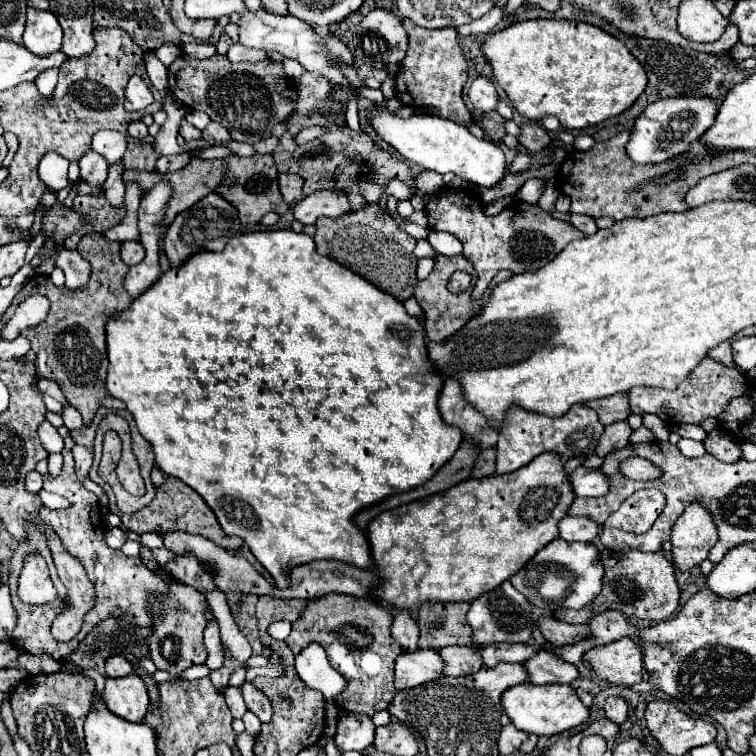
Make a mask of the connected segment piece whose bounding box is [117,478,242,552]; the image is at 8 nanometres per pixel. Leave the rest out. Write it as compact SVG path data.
M166 478L166 482L160 486L160 490L156 492L156 498L152 500L150 506L142 508L140 512L134 514L119 513L122 518L122 524L126 530L136 532L136 534L144 534L144 532L190 532L190 534L200 534L206 536L208 540L216 542L218 546L222 546L228 552L236 552L242 546L242 540L236 536L228 536L224 534L224 530L220 528L214 512L204 504L204 500L186 484L182 484L176 478Z

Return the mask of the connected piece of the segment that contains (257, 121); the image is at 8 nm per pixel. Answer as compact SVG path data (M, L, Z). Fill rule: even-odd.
M184 54L174 60L172 68L168 68L168 90L188 110L202 110L210 116L210 120L224 124L234 140L254 144L270 136L274 126L284 122L294 110L294 104L288 102L296 102L296 92L286 92L286 78L284 66L272 60L258 64L232 64L220 54L206 60Z

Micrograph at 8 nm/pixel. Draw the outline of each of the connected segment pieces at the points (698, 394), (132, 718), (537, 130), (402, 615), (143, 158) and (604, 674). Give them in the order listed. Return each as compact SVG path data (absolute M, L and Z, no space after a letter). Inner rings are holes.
M706 356L676 390L662 388L632 388L628 392L632 414L656 414L668 426L674 424L702 424L706 418L718 418L732 398L742 396L744 392L744 376L740 370L724 366L722 362Z
M128 674L124 678L106 678L102 700L110 712L128 722L142 722L150 708L148 688L136 674Z
M526 122L522 124L522 134L520 134L520 144L530 152L542 152L550 146L550 134L544 126L540 126L538 122Z
M402 610L394 616L392 638L408 652L418 648L418 624L406 610Z
M128 136L128 150L122 158L124 168L136 168L136 170L154 170L156 168L156 150L150 142L136 140Z
M628 638L596 646L588 650L582 660L598 674L598 678L608 680L610 684L634 686L642 680L640 648Z

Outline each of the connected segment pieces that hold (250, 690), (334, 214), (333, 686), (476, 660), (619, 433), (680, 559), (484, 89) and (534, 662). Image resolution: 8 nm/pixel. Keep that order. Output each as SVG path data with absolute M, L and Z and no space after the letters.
M252 682L242 684L242 696L250 712L254 712L262 722L268 722L272 718L272 704L268 696L262 690L256 690Z
M314 192L312 196L302 198L294 206L294 218L302 224L314 224L320 216L326 218L340 218L348 214L350 202L348 196L342 192Z
M310 644L300 654L296 654L296 672L300 680L314 690L320 690L328 702L348 688L348 680L334 670L326 658L326 652L320 644Z
M448 646L440 650L440 656L444 658L444 676L462 676L462 674L474 674L482 668L482 656L478 652L478 646Z
M616 422L616 424L610 424L604 428L604 434L600 436L598 440L598 446L596 446L596 454L600 458L604 458L606 454L610 454L612 450L620 450L628 444L628 438L630 438L632 430L626 422Z
M690 504L672 526L672 564L680 572L688 572L706 560L710 548L716 544L718 532L712 516L702 504Z
M478 76L468 88L468 100L478 112L486 114L498 108L500 94L496 92L496 86L492 80L488 80L486 76Z
M538 652L532 660L524 662L524 666L530 672L528 682L532 684L570 684L580 676L574 664L568 664L550 652Z

